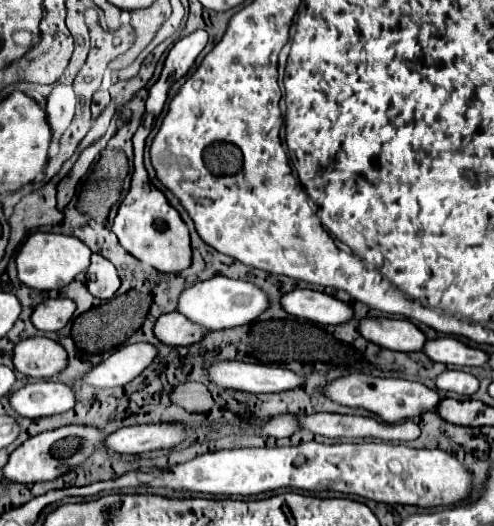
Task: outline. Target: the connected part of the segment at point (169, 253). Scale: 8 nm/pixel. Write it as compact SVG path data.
M145 113L143 123L137 129L133 137L135 145L135 161L133 161L133 175L131 175L131 187L123 203L119 205L113 231L123 245L125 251L129 251L133 257L137 257L141 263L163 271L163 273L177 273L191 265L191 245L189 245L189 229L183 223L177 209L173 209L167 201L167 197L149 181L149 175L143 165L143 149L145 139L151 131L151 121L155 115Z

